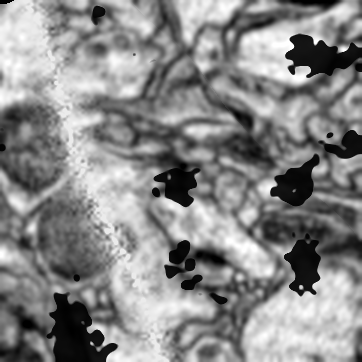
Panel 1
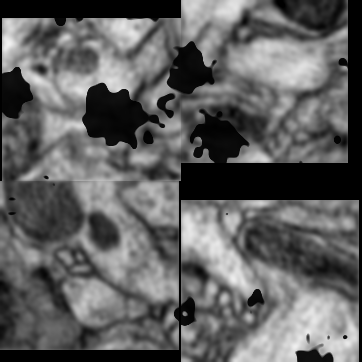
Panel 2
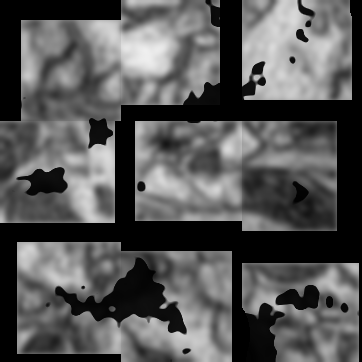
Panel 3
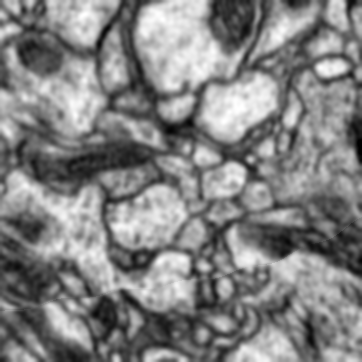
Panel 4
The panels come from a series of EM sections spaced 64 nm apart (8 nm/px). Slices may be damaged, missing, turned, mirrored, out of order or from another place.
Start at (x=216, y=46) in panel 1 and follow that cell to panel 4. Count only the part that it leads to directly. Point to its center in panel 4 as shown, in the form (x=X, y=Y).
(x=177, y=111)

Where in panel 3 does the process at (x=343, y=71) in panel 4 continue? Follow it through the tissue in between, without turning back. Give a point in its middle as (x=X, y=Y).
(x=206, y=40)

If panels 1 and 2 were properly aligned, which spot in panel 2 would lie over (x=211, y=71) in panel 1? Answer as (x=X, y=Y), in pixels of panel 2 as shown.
(x=220, y=69)

